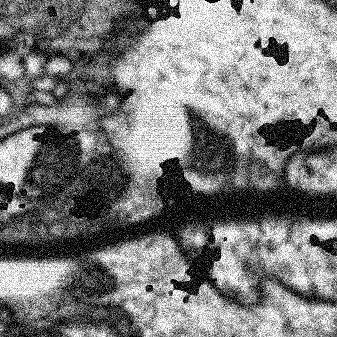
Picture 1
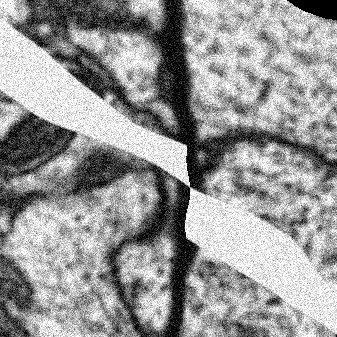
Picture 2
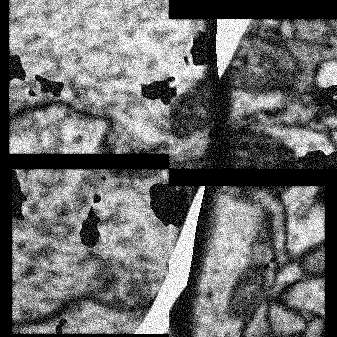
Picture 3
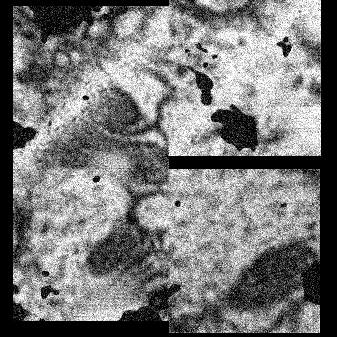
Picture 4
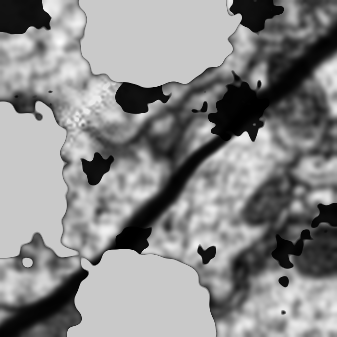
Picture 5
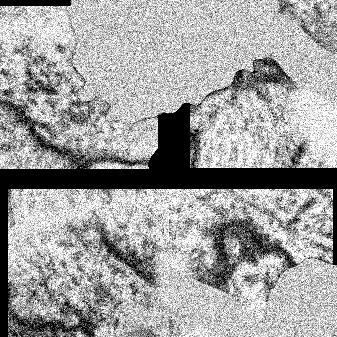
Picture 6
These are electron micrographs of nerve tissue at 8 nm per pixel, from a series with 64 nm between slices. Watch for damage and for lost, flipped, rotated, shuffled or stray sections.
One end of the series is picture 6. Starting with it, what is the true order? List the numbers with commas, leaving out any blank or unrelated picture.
6, 3, 2, 5, 4, 1

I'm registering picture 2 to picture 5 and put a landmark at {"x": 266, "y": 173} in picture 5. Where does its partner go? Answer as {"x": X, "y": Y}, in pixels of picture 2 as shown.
{"x": 23, "y": 270}

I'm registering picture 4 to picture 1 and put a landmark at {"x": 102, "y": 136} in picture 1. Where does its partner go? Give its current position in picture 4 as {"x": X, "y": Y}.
{"x": 37, "y": 111}

